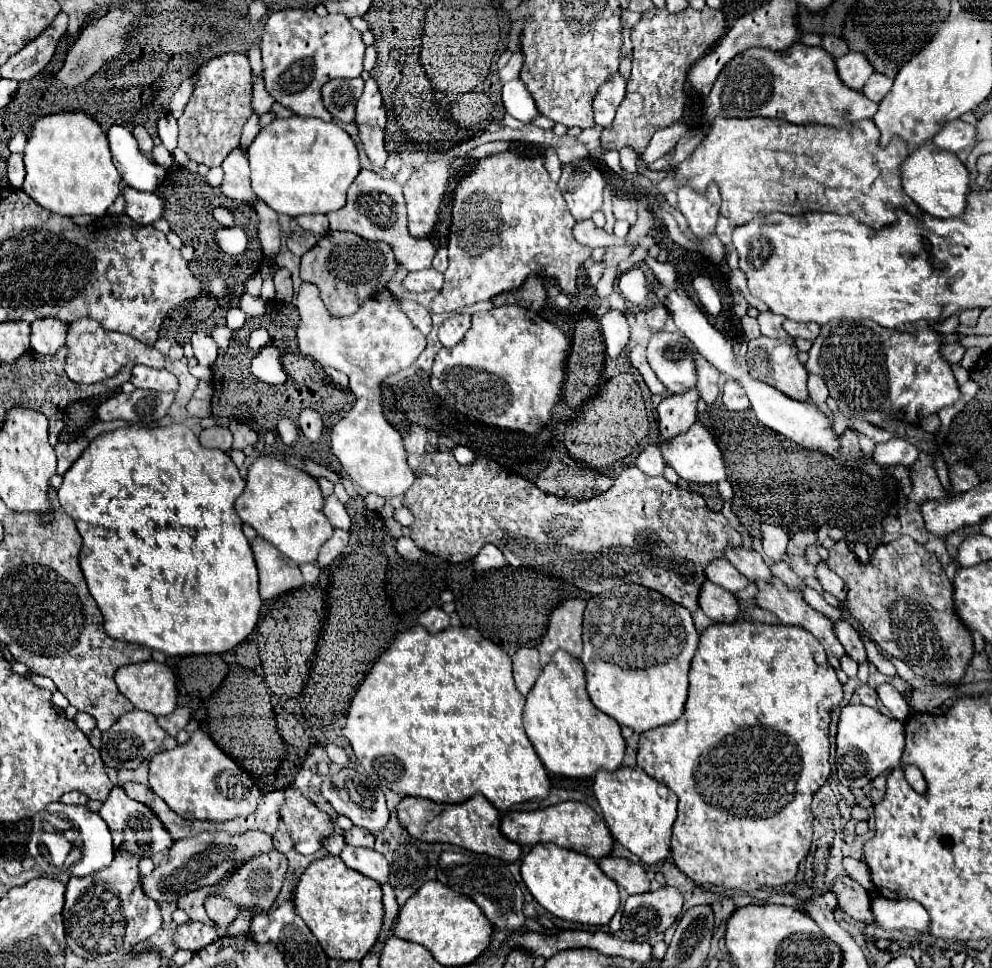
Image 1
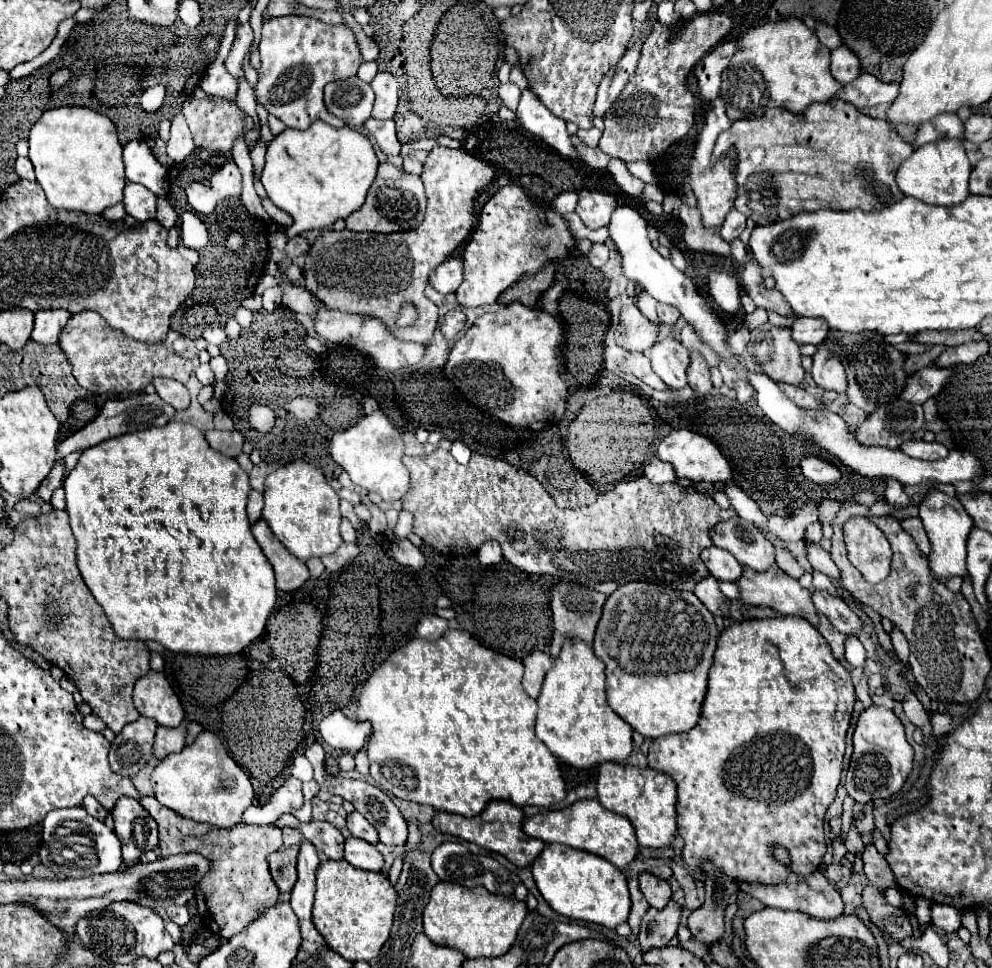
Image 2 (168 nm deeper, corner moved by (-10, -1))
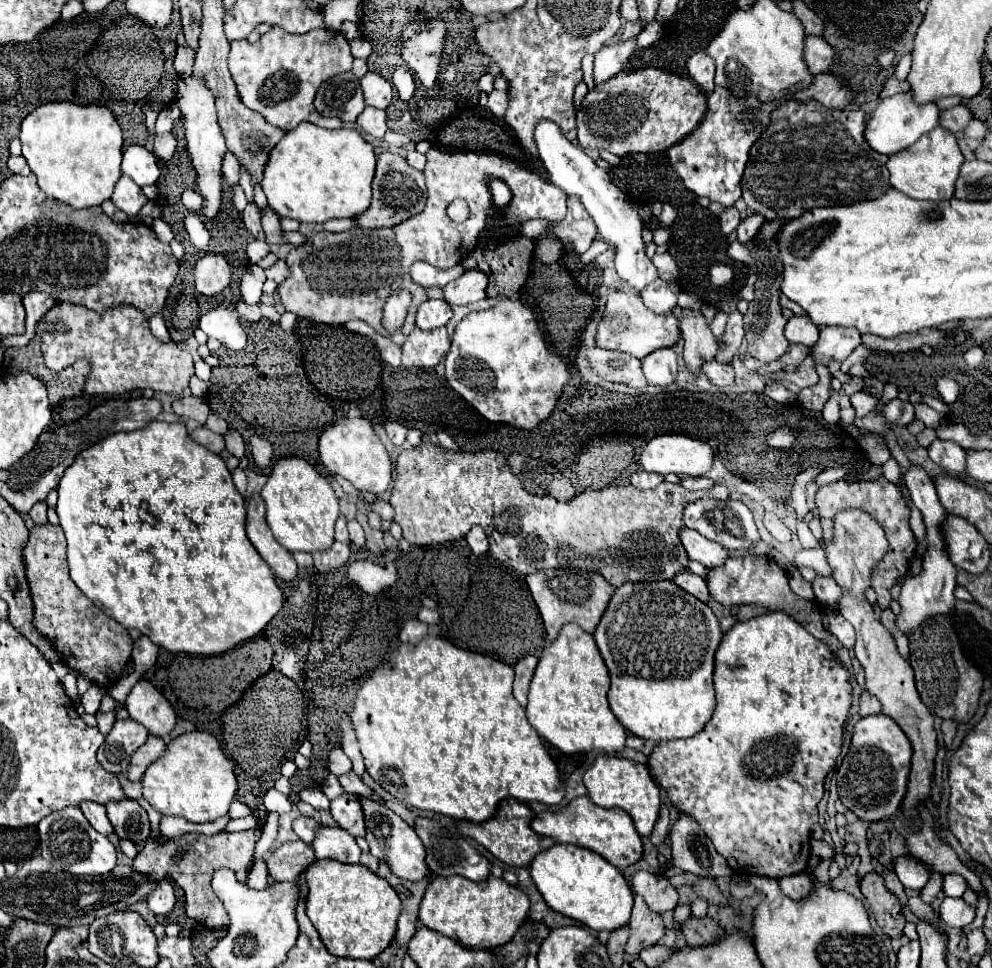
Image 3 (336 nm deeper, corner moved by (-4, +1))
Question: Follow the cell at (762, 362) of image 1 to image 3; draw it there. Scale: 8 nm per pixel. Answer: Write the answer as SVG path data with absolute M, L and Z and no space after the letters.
M773 220L773 222L765 222L763 228L759 230L759 234L755 236L755 240L747 246L741 246L739 242L733 242L727 250L727 254L733 260L741 260L747 266L757 266L759 268L759 280L755 284L755 300L749 302L749 310L745 312L745 340L747 340L747 352L755 358L761 360L765 364L779 360L789 346L789 340L783 336L783 328L787 324L787 320L781 314L781 306L779 306L779 286L781 286L781 272L783 272L783 264L777 256L777 246L773 244L773 236L779 232L779 228L783 226L785 220Z

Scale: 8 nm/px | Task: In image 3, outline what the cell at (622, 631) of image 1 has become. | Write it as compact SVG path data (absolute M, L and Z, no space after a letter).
M627 582L615 588L595 630L597 648L611 674L609 704L617 720L631 734L645 740L675 740L697 734L715 710L713 654L721 642L721 628L707 604L683 592L675 582Z

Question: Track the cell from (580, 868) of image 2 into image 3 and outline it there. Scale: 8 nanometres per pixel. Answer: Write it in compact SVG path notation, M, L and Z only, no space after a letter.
M555 844L535 856L529 872L543 900L555 912L569 916L597 932L613 932L615 928L621 928L629 922L633 892L625 882L621 870L613 864L607 864L607 860L603 860L599 854L579 846Z

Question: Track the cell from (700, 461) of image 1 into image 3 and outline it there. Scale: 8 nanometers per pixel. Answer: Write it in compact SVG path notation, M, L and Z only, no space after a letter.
M661 434L647 442L641 454L641 466L647 472L705 476L713 464L713 448L707 442L683 436Z

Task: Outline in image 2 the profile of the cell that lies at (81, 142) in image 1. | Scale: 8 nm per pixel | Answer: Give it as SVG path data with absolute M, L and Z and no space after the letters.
M61 106L41 114L29 132L29 160L35 166L35 176L49 204L65 210L79 210L87 214L101 214L105 208L123 200L125 186L125 164L123 164L123 146L119 144L115 124L91 108L83 106Z

